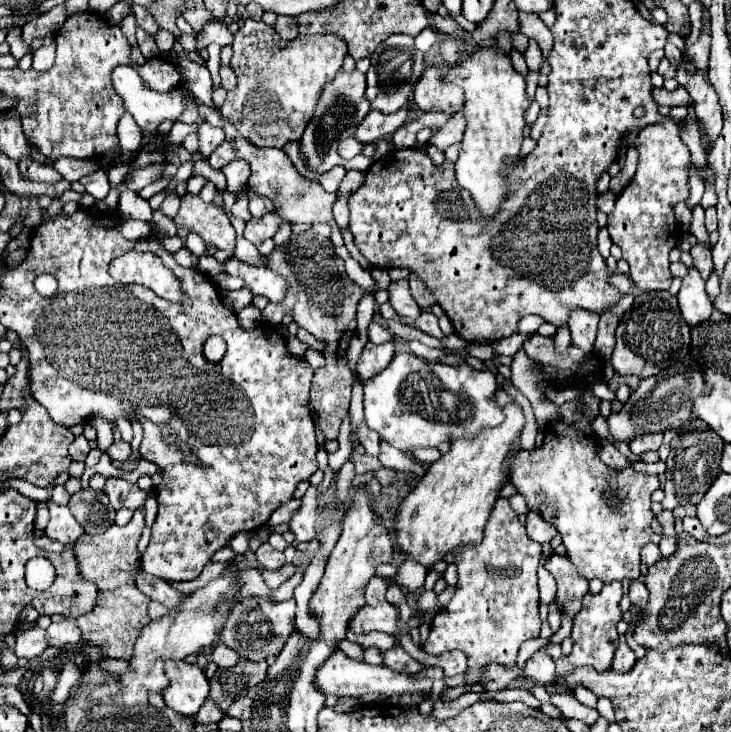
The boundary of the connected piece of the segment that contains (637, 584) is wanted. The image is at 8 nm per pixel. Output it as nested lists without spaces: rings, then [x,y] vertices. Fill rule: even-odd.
[[[632,580],[630,582],[630,592],[628,592],[632,604],[640,606],[640,608],[646,608],[646,602],[648,602],[648,588],[644,586],[644,582],[640,580]]]

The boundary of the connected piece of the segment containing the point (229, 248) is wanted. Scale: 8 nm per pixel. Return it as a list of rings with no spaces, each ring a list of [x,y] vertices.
[[[186,192],[182,196],[182,204],[174,222],[182,240],[190,232],[196,232],[204,238],[206,244],[212,244],[214,248],[224,252],[234,252],[234,228],[226,212],[216,204],[204,202],[200,196]]]

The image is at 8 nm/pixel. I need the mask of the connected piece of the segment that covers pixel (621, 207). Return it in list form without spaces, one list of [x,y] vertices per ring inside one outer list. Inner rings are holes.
[[[664,120],[640,130],[636,138],[638,170],[632,182],[618,194],[612,214],[608,214],[608,232],[616,246],[622,250],[622,258],[630,264],[630,278],[636,288],[668,290],[672,284],[672,272],[668,252],[678,244],[680,226],[674,218],[674,204],[688,198],[688,170],[690,150],[682,144],[674,122]]]

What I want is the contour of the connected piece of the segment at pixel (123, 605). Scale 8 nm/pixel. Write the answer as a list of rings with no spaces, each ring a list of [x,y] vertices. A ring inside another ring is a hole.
[[[134,514],[124,528],[110,526],[104,534],[96,536],[82,534],[82,538],[78,538],[78,542],[74,544],[82,576],[98,584],[96,606],[88,614],[78,618],[82,640],[88,644],[104,646],[104,654],[108,654],[110,658],[130,660],[136,636],[150,622],[148,618],[150,598],[142,594],[134,584],[134,576],[140,570],[140,556],[136,552],[136,544],[140,540],[142,530],[144,530],[144,514]]]

